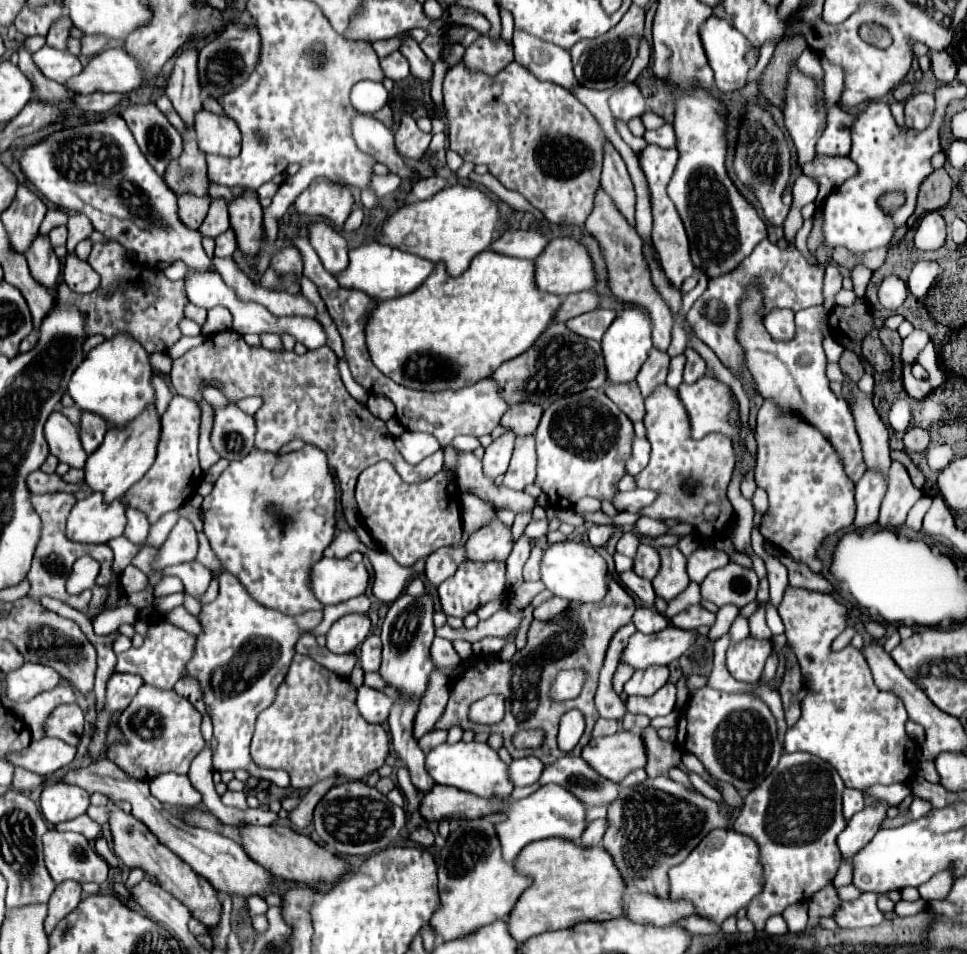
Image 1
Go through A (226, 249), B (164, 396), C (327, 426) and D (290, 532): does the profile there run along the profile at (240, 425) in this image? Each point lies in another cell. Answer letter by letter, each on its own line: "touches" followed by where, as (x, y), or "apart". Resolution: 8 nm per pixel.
A: apart
B: apart
C: touches (210, 433)
D: touches (242, 457)

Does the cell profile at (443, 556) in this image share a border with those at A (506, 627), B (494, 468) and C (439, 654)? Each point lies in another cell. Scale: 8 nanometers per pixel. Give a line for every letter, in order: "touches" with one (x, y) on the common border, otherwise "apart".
A: apart
B: apart
C: apart

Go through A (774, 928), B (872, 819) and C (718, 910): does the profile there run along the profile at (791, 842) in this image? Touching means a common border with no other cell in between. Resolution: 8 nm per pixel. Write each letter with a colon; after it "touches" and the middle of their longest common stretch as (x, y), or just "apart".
A: touches (769, 918)
B: touches (836, 841)
C: touches (759, 859)

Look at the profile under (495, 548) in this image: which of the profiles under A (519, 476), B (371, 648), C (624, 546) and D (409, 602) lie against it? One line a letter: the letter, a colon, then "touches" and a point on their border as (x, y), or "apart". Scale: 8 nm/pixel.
A: apart
B: apart
C: apart
D: apart

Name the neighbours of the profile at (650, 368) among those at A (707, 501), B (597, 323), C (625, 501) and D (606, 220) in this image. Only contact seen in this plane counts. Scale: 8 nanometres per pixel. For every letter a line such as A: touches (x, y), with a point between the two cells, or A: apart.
A: touches (655, 390)
B: apart
C: apart
D: touches (660, 350)

